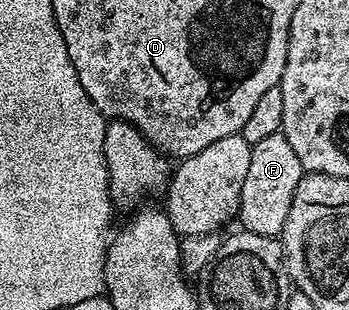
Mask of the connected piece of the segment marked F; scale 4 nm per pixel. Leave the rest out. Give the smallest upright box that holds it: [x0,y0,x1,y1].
[240,132,303,238]

